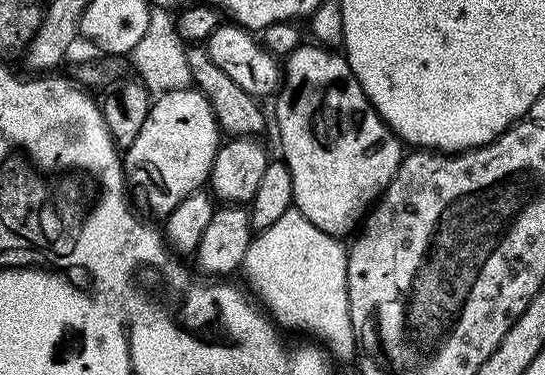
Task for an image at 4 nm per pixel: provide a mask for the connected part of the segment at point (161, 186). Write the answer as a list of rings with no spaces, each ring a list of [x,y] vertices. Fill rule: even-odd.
[[[188,87],[156,96],[137,139],[122,154],[130,196],[149,212],[166,219],[182,200],[200,192],[199,185],[208,184],[220,141],[220,125],[198,89]]]

